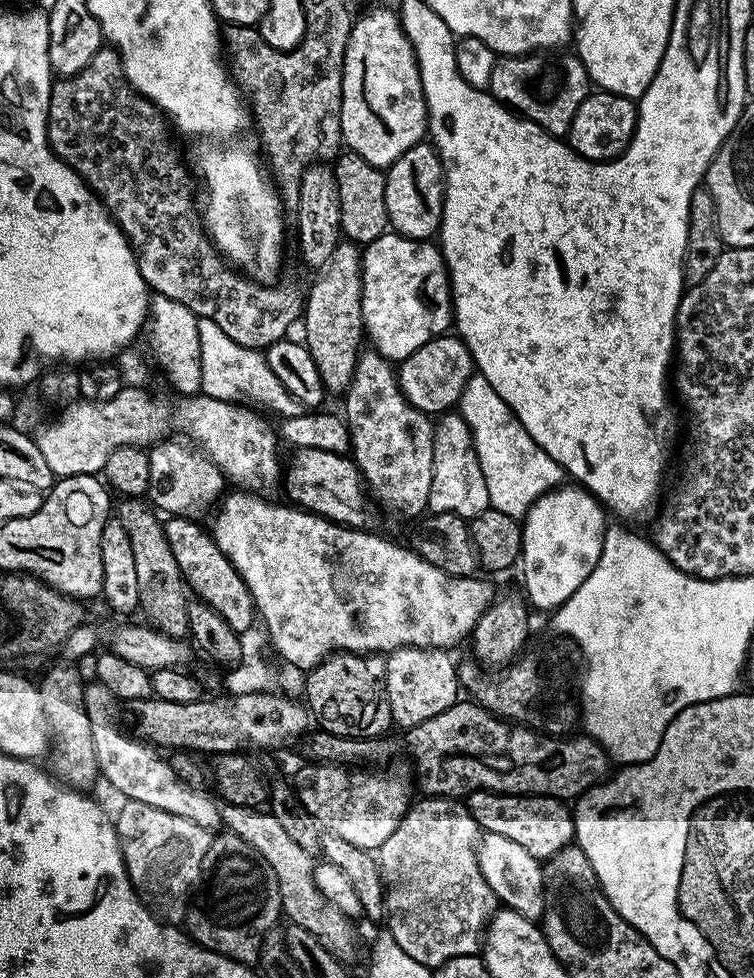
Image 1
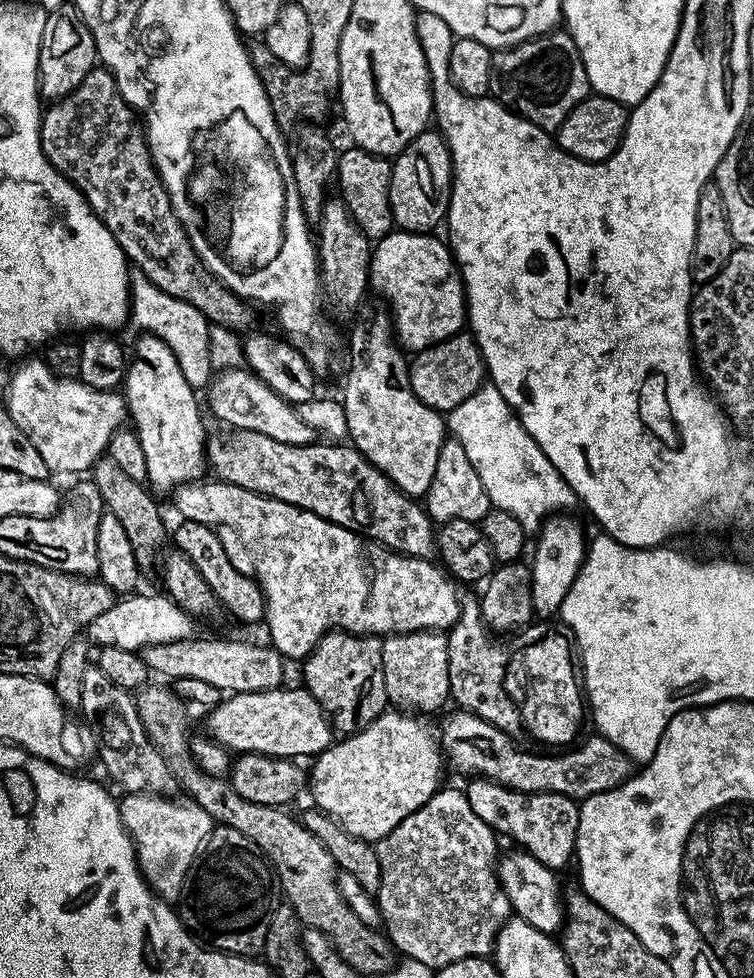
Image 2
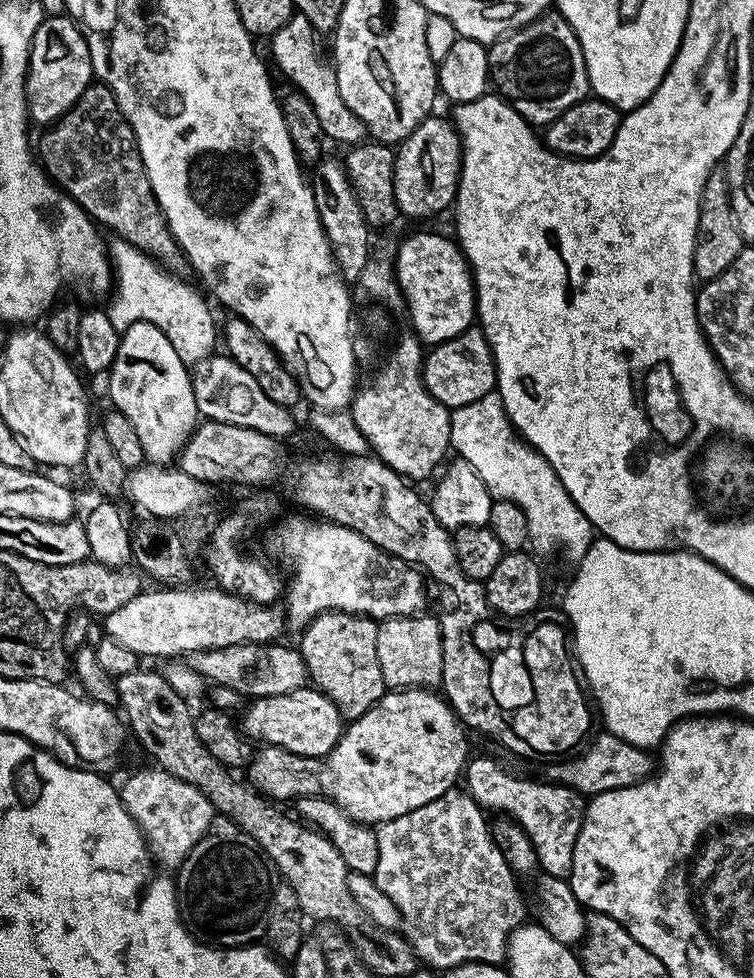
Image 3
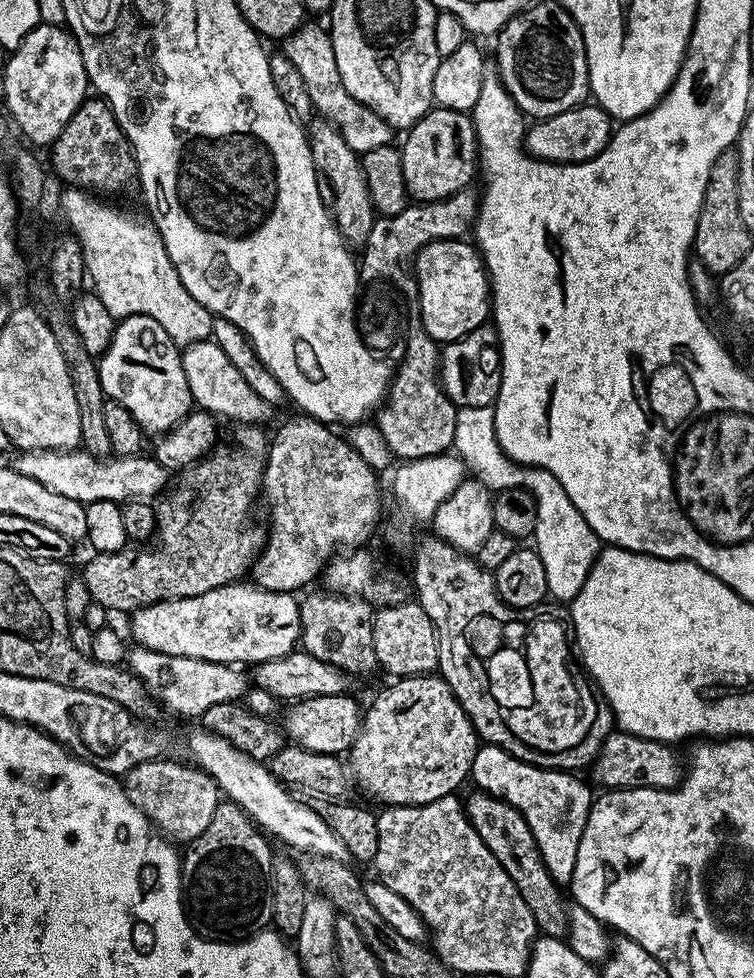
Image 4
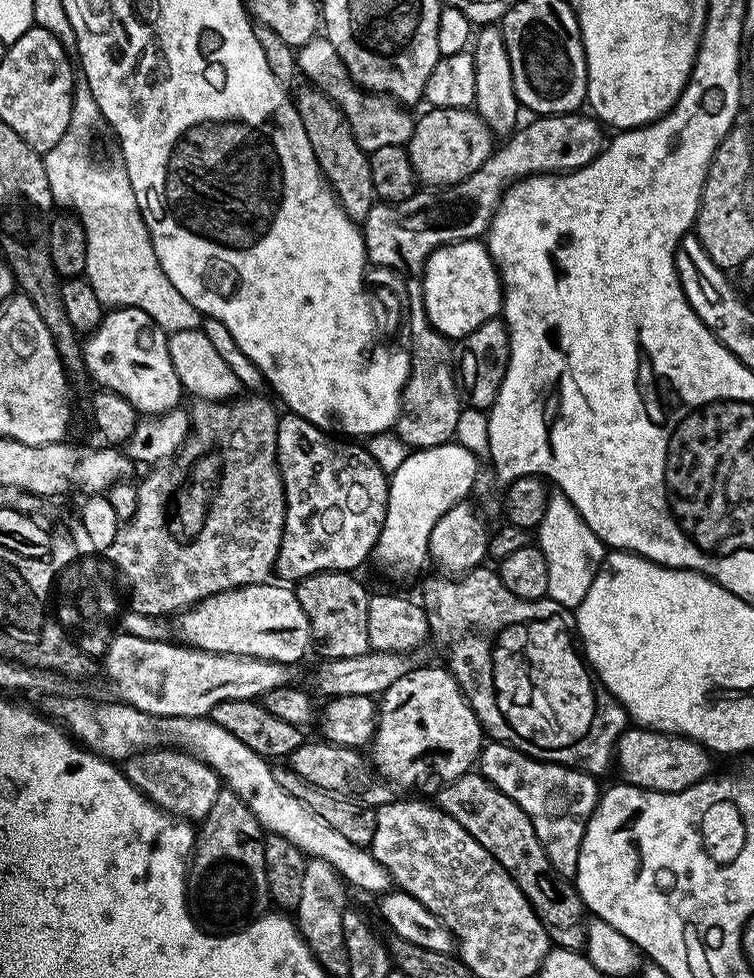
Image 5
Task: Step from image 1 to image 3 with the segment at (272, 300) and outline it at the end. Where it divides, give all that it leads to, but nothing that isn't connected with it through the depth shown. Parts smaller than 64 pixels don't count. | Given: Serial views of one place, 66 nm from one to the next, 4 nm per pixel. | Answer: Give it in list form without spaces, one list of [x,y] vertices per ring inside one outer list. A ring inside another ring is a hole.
[[[99,82],[89,84],[82,98],[43,132],[40,148],[38,144],[39,163],[49,177],[82,206],[86,215],[151,256],[161,268],[173,274],[183,273],[184,252],[168,229],[166,218],[150,190],[150,178],[146,178],[146,166],[142,166],[134,130],[120,113],[112,91]]]

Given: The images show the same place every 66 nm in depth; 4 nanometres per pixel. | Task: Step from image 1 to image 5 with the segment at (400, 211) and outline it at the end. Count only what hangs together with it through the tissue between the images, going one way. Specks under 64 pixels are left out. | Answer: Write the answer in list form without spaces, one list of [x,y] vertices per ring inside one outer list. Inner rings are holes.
[[[472,108],[427,109],[424,117],[412,126],[412,137],[407,142],[408,157],[421,185],[429,189],[449,188],[474,174],[492,156],[494,133]]]

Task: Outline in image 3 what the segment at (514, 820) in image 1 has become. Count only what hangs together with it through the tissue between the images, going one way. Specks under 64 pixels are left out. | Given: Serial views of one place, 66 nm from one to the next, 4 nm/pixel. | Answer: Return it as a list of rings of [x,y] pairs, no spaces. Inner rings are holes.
[[[473,755],[463,773],[463,783],[468,795],[474,798],[477,806],[488,814],[503,814],[507,819],[515,820],[530,838],[536,851],[539,867],[545,873],[559,880],[568,880],[572,875],[574,846],[578,842],[580,827],[584,821],[585,797],[572,788],[553,784],[543,778],[527,780],[524,776],[515,776],[508,768],[503,768],[496,760],[488,756]]]

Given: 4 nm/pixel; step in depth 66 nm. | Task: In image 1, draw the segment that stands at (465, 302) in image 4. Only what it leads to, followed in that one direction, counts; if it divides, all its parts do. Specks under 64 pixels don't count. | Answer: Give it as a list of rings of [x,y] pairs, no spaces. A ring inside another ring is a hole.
[[[391,230],[383,232],[378,238],[374,238],[374,242],[363,245],[362,255],[362,318],[364,319],[364,332],[372,339],[371,347],[377,352],[381,352],[385,358],[393,362],[399,362],[410,358],[410,354],[414,354],[414,350],[418,350],[418,346],[426,346],[426,342],[430,342],[434,338],[445,335],[453,327],[454,317],[452,315],[452,284],[448,281],[448,267],[444,265],[444,254],[440,251],[435,243],[426,240],[411,240],[405,236],[400,236],[397,232]]]

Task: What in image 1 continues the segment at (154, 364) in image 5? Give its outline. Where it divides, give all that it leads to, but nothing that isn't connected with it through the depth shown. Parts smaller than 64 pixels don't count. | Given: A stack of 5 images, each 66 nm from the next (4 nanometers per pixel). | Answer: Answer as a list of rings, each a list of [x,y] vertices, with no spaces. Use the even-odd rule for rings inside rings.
[[[165,438],[148,452],[150,486],[147,499],[161,513],[168,512],[164,514],[191,517],[196,514],[192,512],[202,511],[207,504],[215,505],[225,495],[226,481],[210,457],[195,447],[189,446],[187,443],[184,444],[179,444],[178,441],[171,440],[171,438]]]

